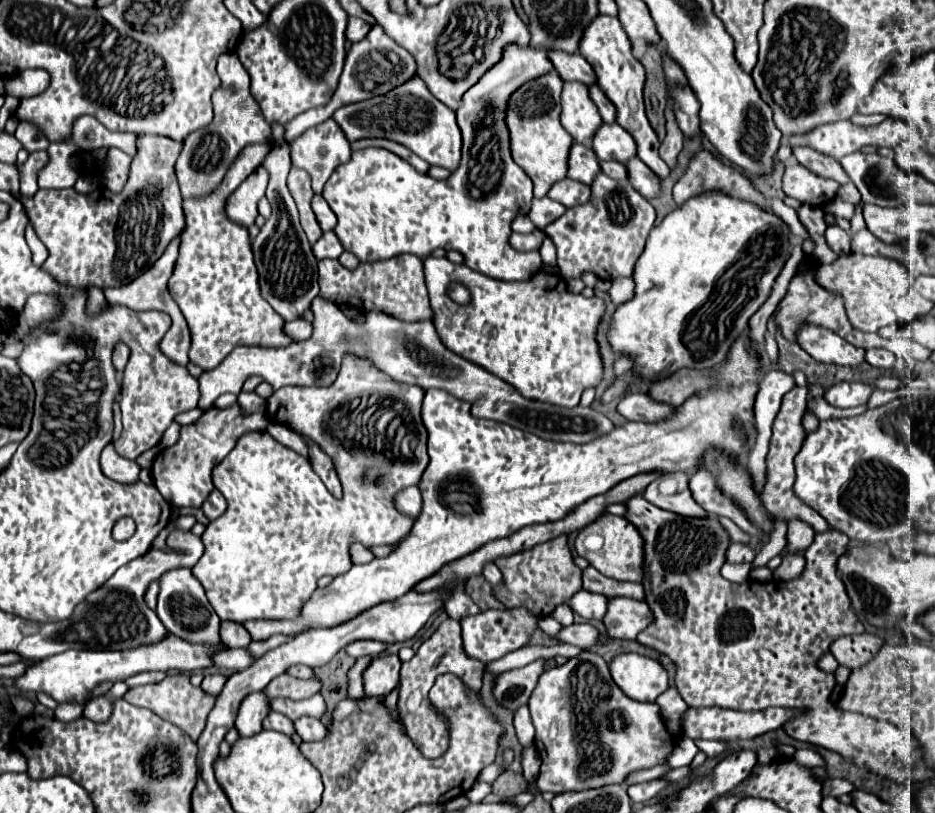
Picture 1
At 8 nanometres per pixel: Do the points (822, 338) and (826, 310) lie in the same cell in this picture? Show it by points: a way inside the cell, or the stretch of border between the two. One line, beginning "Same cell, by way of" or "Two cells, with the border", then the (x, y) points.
Two cells, with the border (797, 343), (798, 330), (804, 324), (816, 324), (817, 327), (829, 328), (831, 331), (836, 332), (837, 335), (845, 338), (849, 343), (862, 347)

